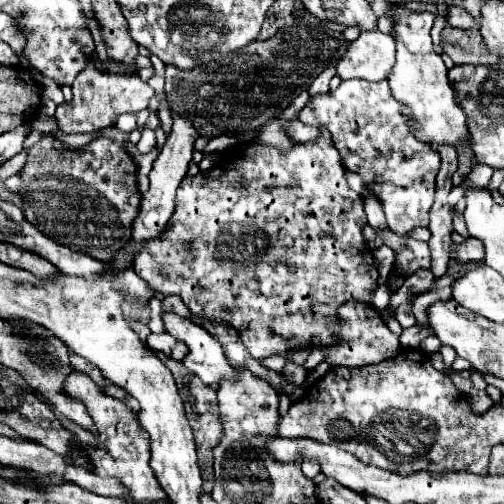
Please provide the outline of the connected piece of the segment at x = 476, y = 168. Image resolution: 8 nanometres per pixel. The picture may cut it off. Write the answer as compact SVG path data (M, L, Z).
M477 163L472 167L467 180L476 186L486 187L489 185L493 173L494 170L490 166Z

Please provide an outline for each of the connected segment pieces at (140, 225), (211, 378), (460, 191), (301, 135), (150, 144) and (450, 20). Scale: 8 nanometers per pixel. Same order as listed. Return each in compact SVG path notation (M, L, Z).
M175 114L173 116L173 130L171 134L167 136L167 142L165 146L161 148L161 154L159 158L153 162L153 170L149 172L149 180L151 180L151 186L149 190L143 194L143 200L141 200L141 212L133 224L133 240L125 246L125 250L121 254L117 254L117 258L113 262L109 262L107 266L111 266L111 270L125 270L125 268L131 268L133 266L133 258L135 254L139 252L139 248L143 246L145 238L155 238L167 224L167 220L171 218L173 214L173 206L175 206L175 190L177 186L181 184L181 180L187 176L187 166L191 162L191 154L193 154L193 144L195 140L199 138L199 130L197 126Z
M169 312L169 314L161 314L161 318L163 318L163 324L165 324L165 330L167 330L171 336L175 336L177 340L181 340L181 342L185 342L185 344L189 346L191 352L185 356L183 364L185 364L193 374L197 374L205 386L219 386L221 380L235 380L235 368L229 364L221 342L219 342L217 338L213 338L203 326L197 326L197 324L193 324L191 320L181 318L181 316L177 316L177 314L171 314L171 312Z
M462 185L459 187L452 188L449 194L449 206L454 208L457 204L459 204L459 210L463 210L465 207L464 201L465 190L462 188Z
M297 118L295 120L285 120L283 128L285 128L285 134L291 134L291 138L295 138L295 142L307 142L313 136L319 136L317 128L307 126L307 124L299 122Z
M144 128L142 131L142 137L140 138L139 142L137 143L137 149L145 154L150 152L156 144L156 136L153 130Z
M447 6L445 20L447 20L447 24L459 26L459 28L471 28L473 24L477 24L477 20L473 16L469 16L463 8L457 8L457 6Z

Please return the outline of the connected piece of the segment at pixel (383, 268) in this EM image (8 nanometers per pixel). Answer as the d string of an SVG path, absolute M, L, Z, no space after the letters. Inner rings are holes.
M381 246L379 250L375 250L375 262L377 262L377 270L379 270L379 278L377 278L377 286L383 286L387 282L389 272L395 266L395 252L387 246Z

